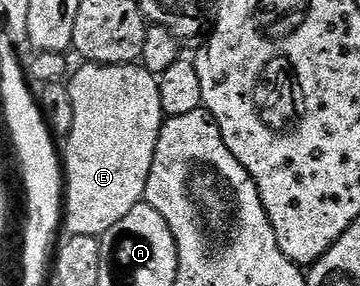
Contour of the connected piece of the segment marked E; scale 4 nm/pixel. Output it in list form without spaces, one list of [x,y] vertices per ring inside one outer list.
[[[81,64],[77,71],[72,71],[67,85],[75,120],[71,132],[64,139],[65,152],[63,148],[63,182],[67,187],[63,197],[63,226],[69,234],[92,238],[106,234],[144,199],[163,121],[157,84],[155,75],[140,64]]]

